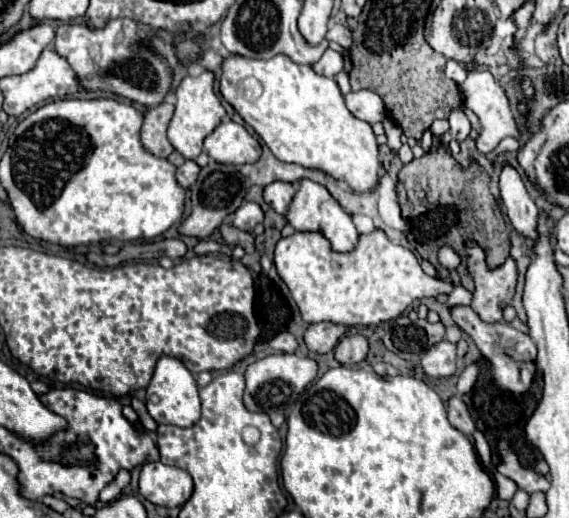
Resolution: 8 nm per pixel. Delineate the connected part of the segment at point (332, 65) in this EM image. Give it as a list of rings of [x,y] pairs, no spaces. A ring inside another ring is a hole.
[[[328,48],[328,50],[322,54],[322,58],[320,58],[316,64],[312,64],[312,68],[314,68],[316,74],[334,78],[334,76],[342,70],[342,62],[344,62],[342,54],[338,54],[338,52],[334,52],[332,48]]]

